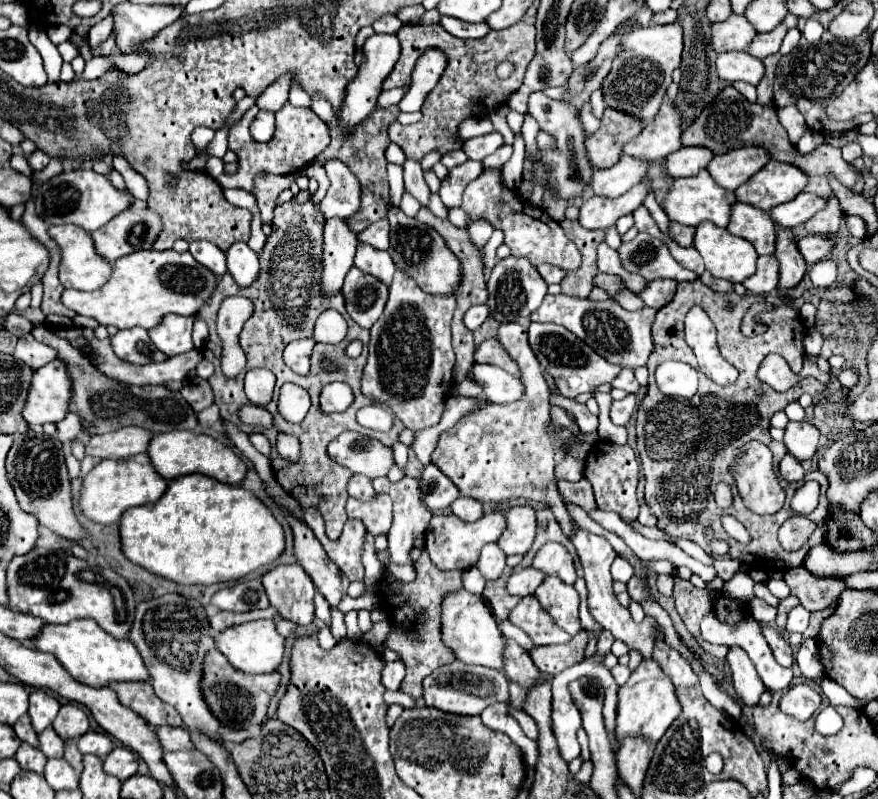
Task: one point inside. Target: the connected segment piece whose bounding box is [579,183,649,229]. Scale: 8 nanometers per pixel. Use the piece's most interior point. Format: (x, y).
(598, 212)

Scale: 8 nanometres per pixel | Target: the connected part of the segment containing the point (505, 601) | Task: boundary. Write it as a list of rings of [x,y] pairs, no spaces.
[[[505,571],[497,581],[487,581],[483,589],[483,597],[485,601],[489,601],[489,607],[497,619],[507,619],[507,615],[519,601],[519,597],[513,597],[507,593],[505,589],[507,579],[509,579],[509,571]]]

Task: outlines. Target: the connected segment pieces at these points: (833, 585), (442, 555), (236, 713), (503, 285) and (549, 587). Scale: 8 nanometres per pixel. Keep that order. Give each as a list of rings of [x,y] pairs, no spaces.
[[[805,567],[799,569],[789,569],[783,575],[785,583],[791,589],[791,595],[795,595],[801,605],[809,611],[821,611],[835,603],[845,589],[841,579],[823,579],[807,573]]]
[[[491,511],[487,515],[483,515],[479,521],[475,523],[465,523],[455,515],[445,515],[445,513],[437,513],[433,515],[427,533],[425,533],[425,549],[429,551],[431,561],[435,563],[437,569],[441,571],[451,571],[451,569],[469,569],[477,563],[479,553],[483,549],[483,545],[497,541],[503,531],[507,529],[507,519],[503,511]]]
[[[217,649],[207,653],[207,665],[203,675],[203,697],[215,717],[221,721],[221,725],[229,729],[247,729],[249,725],[263,725],[267,719],[269,701],[279,689],[281,675],[279,673],[265,673],[265,675],[247,675],[227,661],[225,655],[221,655]]]
[[[509,255],[505,259],[501,259],[489,273],[487,279],[487,289],[489,289],[489,309],[491,315],[499,321],[499,323],[509,323],[509,321],[517,321],[517,319],[529,319],[529,315],[541,305],[543,297],[547,295],[547,283],[543,281],[543,277],[539,277],[537,269],[527,261],[527,257],[515,257]]]
[[[545,577],[545,581],[535,591],[535,597],[555,619],[555,623],[569,635],[577,635],[581,631],[579,593],[573,585],[563,583],[559,577]]]

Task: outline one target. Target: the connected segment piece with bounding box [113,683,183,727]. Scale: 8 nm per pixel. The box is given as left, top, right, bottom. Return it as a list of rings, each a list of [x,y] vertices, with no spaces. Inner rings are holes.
[[[127,683],[127,685],[115,685],[117,697],[123,705],[131,707],[135,713],[143,715],[143,719],[151,727],[161,727],[161,725],[171,725],[171,727],[181,727],[183,721],[171,705],[165,701],[159,701],[155,697],[155,691],[151,689],[149,683]]]

